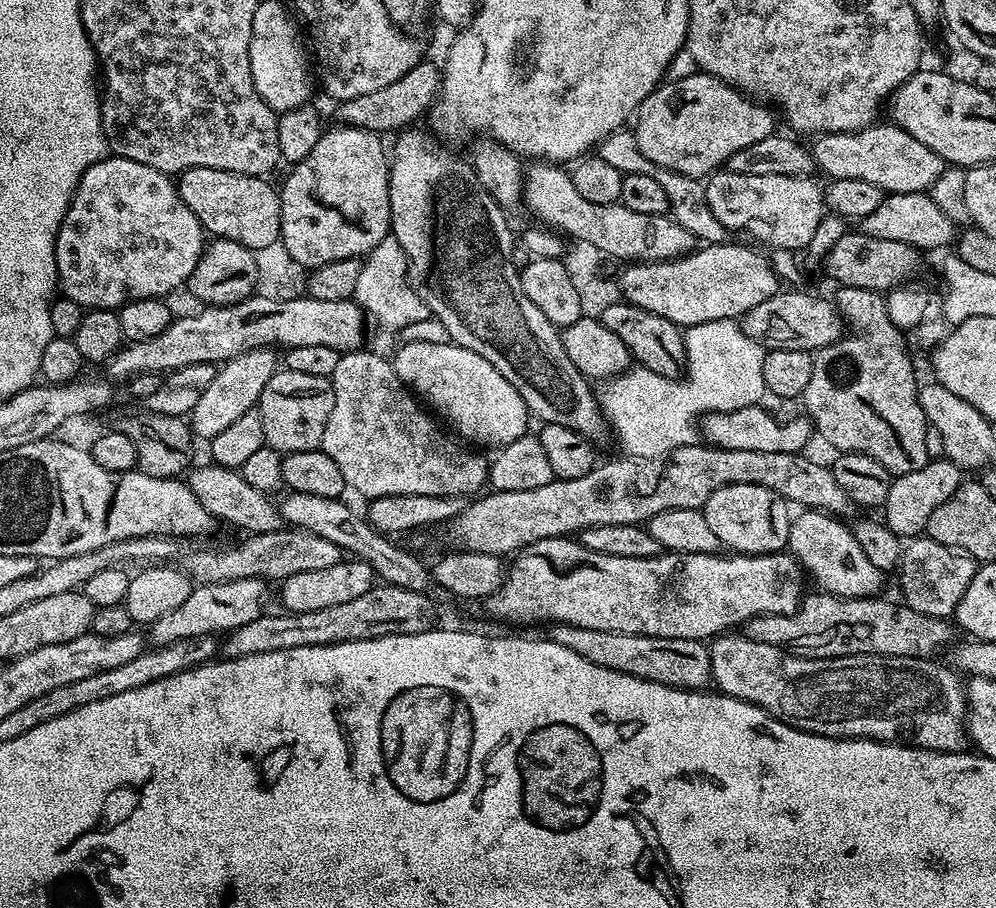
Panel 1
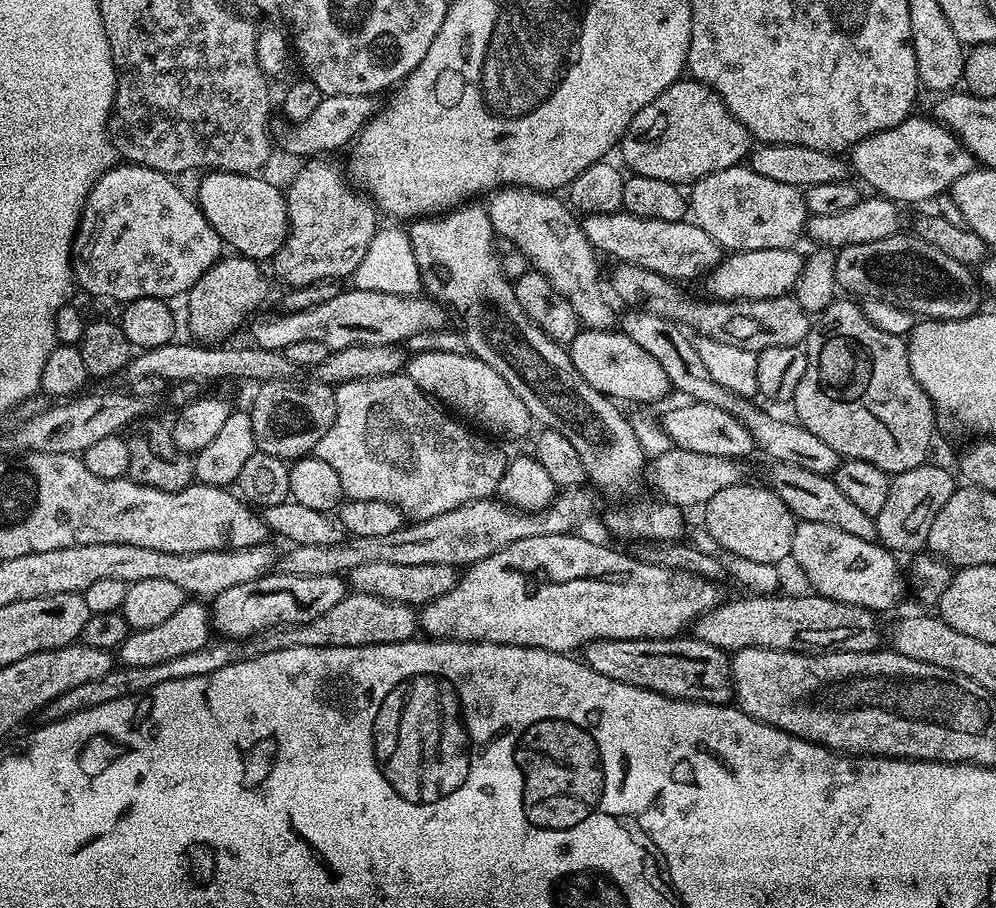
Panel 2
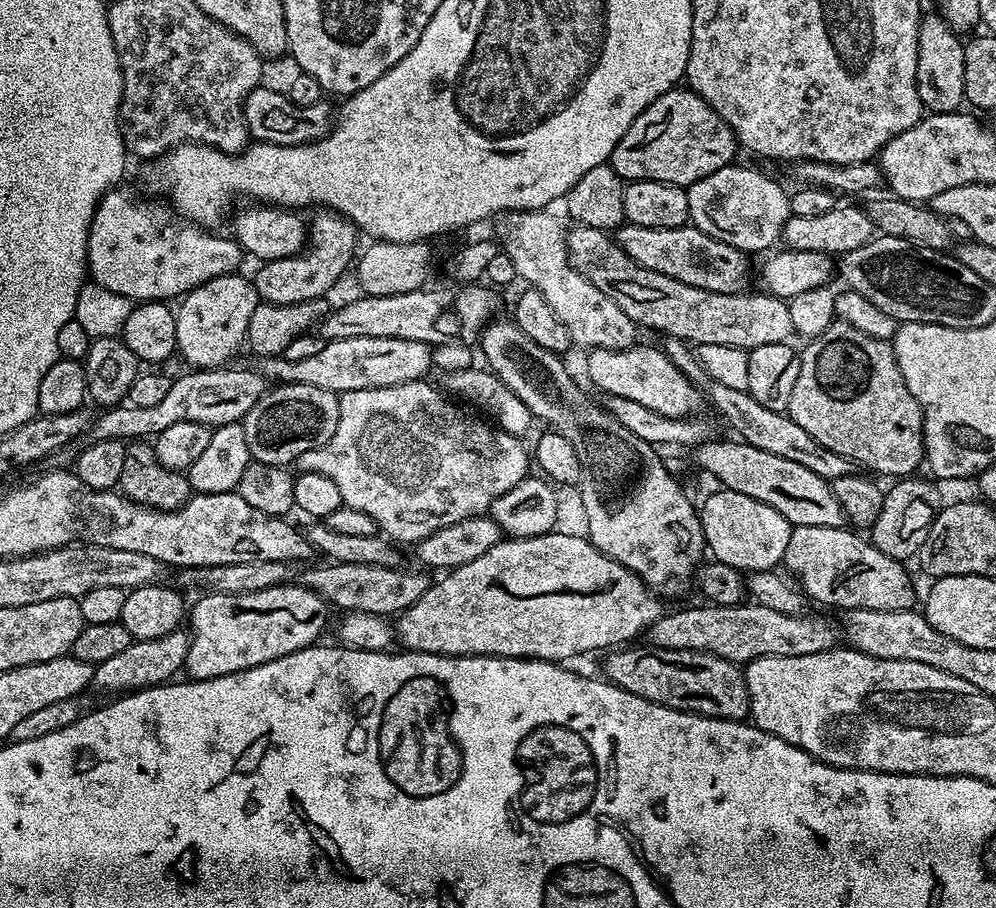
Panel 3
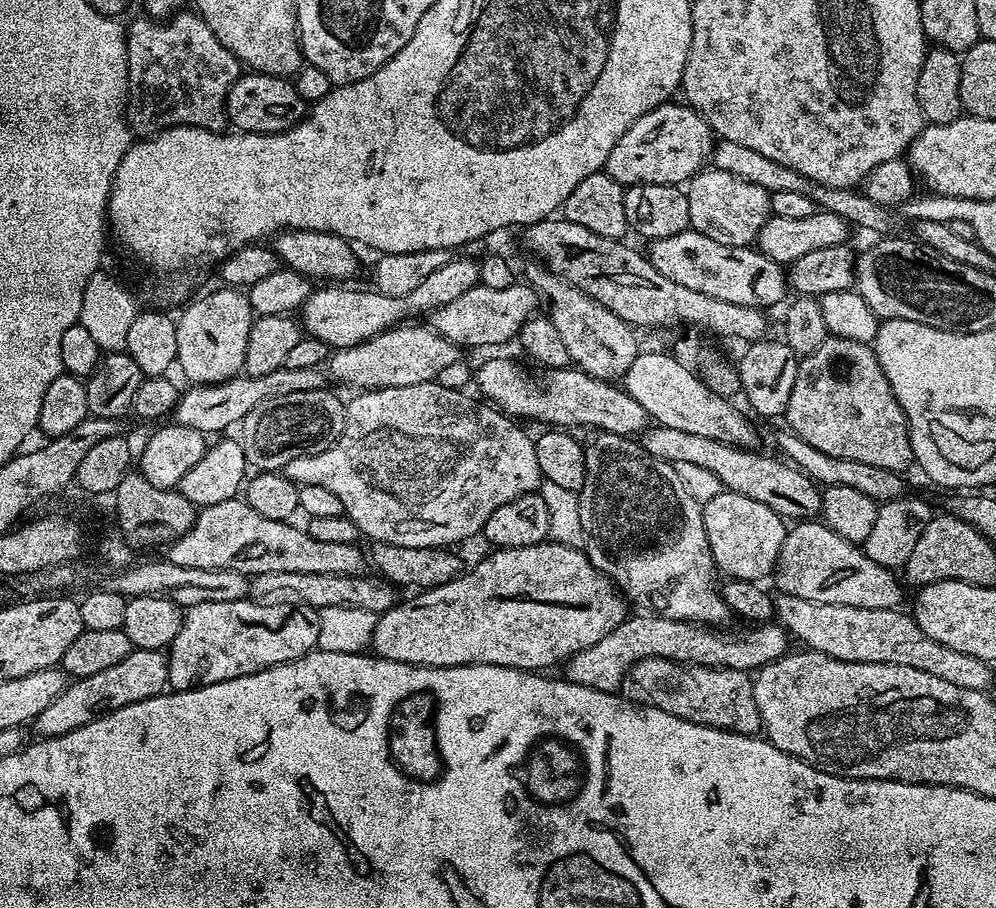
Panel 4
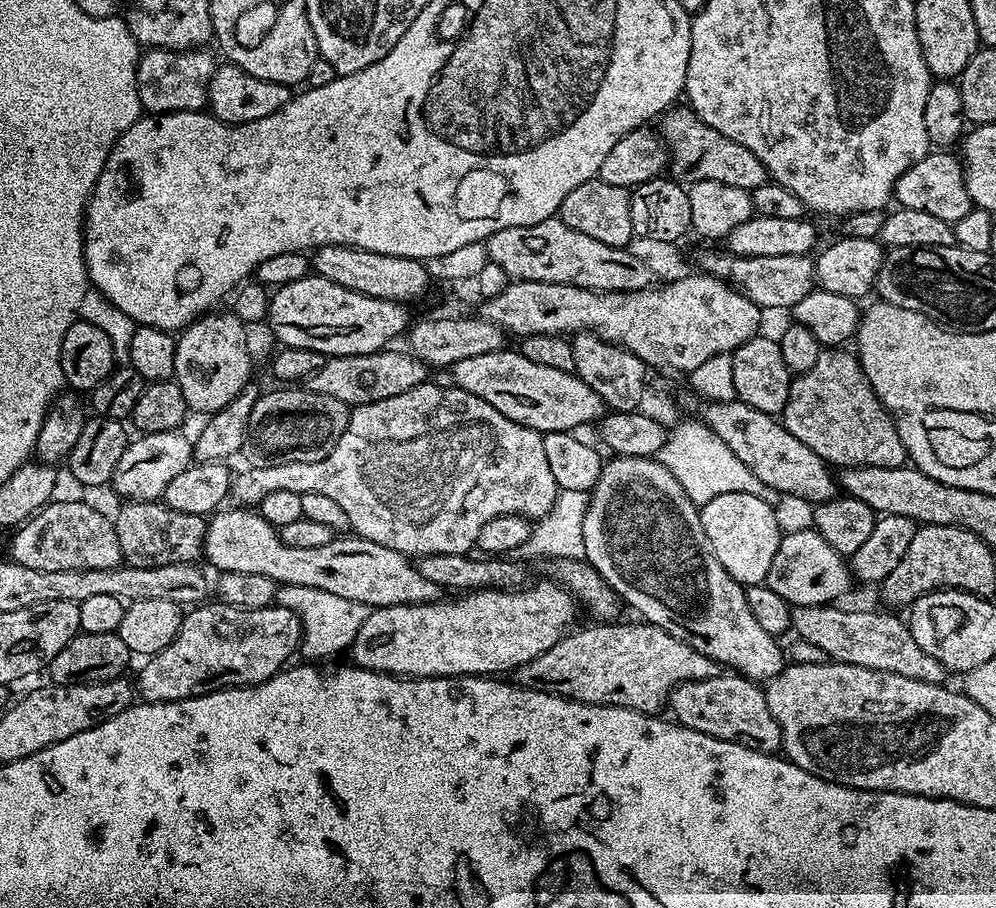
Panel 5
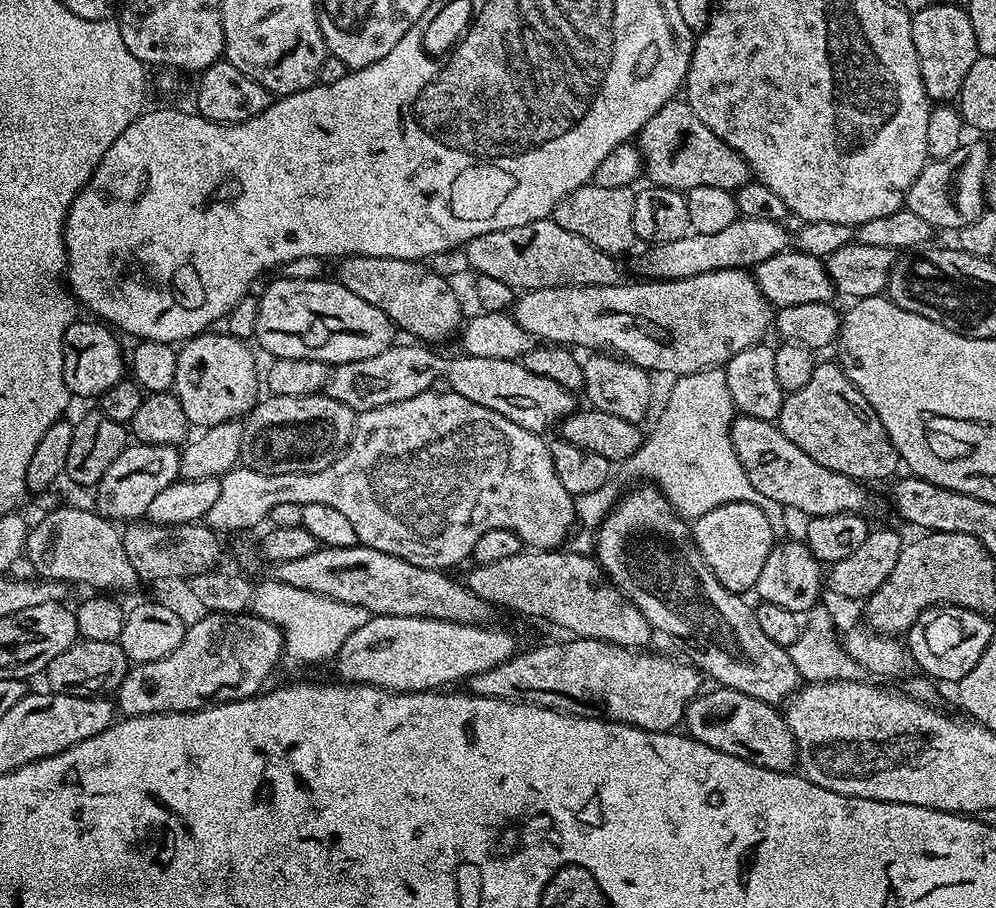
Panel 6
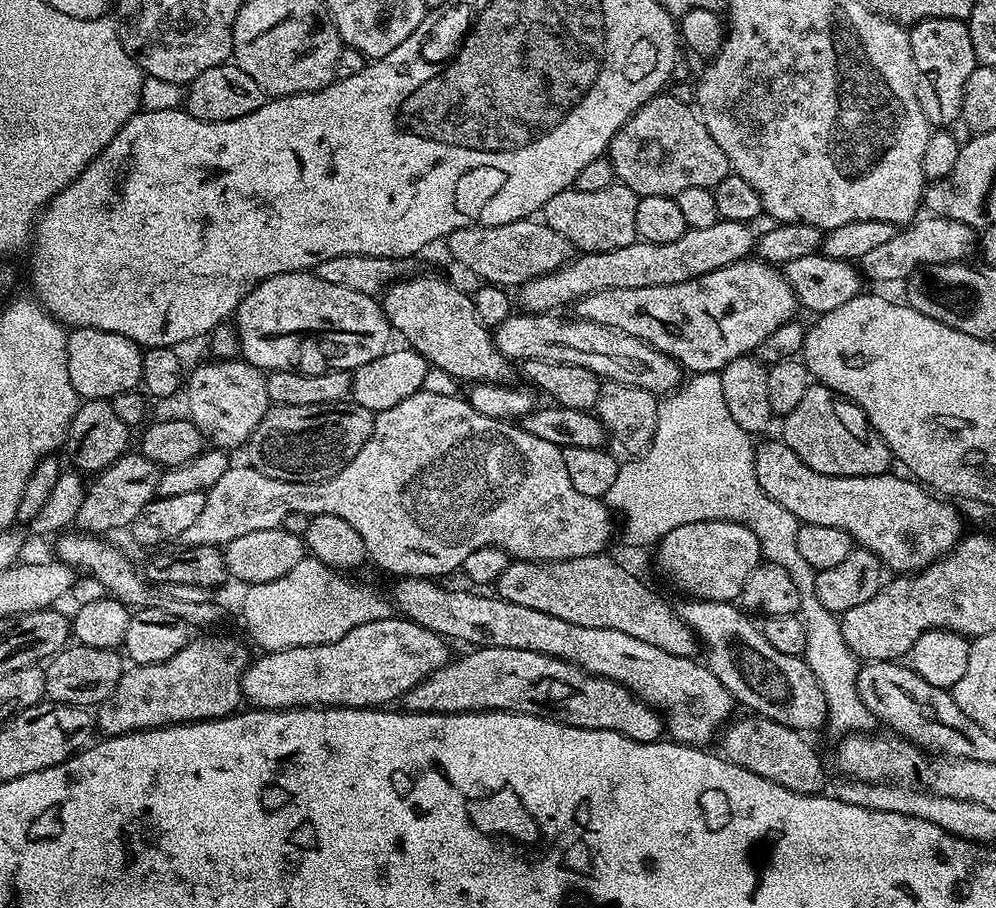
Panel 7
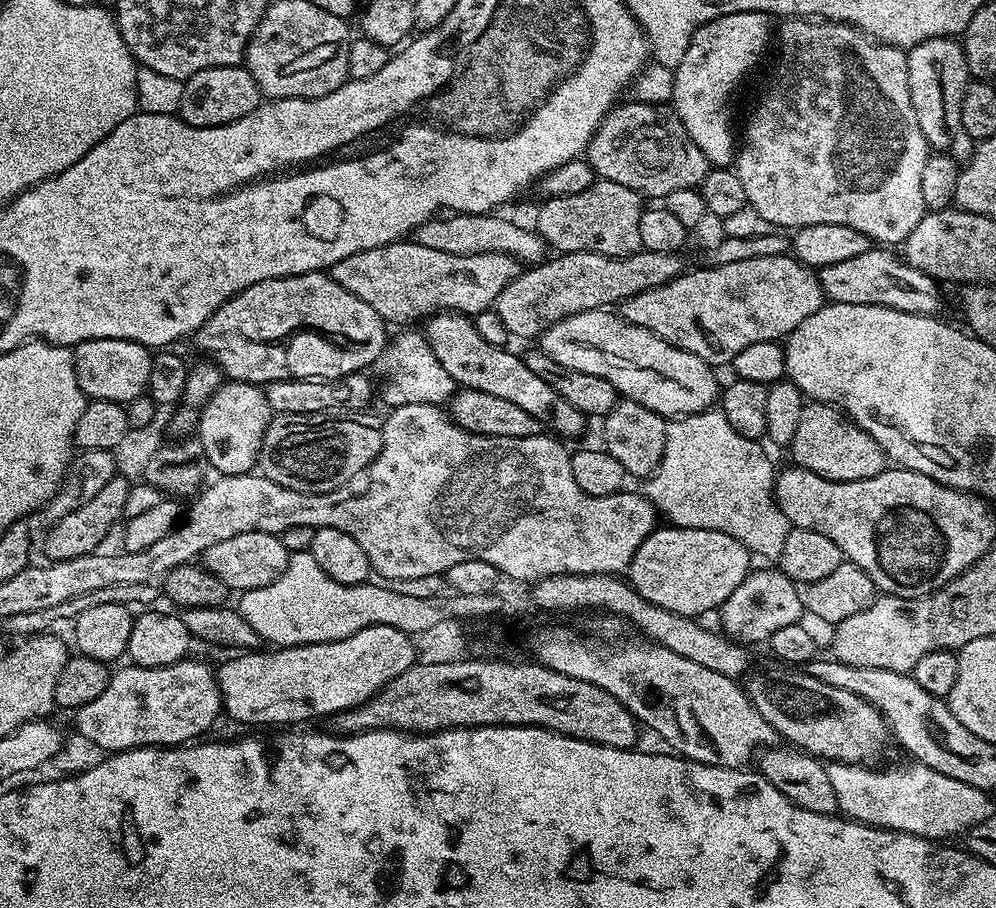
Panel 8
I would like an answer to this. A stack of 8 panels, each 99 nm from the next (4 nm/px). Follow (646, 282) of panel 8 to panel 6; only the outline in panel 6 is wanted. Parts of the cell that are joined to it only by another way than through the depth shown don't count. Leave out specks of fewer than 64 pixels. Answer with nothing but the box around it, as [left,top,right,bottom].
[644,218,790,280]

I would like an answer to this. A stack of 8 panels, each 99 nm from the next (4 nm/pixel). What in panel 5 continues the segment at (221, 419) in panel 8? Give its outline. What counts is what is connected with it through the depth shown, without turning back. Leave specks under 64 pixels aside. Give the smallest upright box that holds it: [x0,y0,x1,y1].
[174,310,252,414]

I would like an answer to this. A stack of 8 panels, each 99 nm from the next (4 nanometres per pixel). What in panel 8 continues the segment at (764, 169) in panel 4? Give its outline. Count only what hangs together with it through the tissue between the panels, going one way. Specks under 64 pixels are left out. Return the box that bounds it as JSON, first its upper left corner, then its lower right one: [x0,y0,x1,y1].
[586,103,710,198]

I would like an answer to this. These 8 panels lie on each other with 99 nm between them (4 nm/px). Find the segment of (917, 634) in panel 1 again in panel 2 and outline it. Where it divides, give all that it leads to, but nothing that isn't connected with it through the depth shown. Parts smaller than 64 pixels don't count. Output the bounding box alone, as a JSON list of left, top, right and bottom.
[690,594,881,654]

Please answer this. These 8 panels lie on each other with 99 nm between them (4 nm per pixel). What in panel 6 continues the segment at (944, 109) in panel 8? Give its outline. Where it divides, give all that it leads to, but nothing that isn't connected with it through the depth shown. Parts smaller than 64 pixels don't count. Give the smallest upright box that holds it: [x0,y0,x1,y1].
[911,2,980,102]

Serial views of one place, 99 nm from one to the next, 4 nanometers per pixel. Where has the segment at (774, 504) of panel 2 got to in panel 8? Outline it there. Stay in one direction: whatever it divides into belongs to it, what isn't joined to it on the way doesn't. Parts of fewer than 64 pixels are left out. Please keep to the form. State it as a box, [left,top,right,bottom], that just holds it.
[626,526,754,617]

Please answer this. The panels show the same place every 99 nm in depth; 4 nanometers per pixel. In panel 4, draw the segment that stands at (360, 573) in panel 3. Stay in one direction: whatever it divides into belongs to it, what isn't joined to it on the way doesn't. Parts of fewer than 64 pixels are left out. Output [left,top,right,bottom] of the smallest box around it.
[247,570,398,614]

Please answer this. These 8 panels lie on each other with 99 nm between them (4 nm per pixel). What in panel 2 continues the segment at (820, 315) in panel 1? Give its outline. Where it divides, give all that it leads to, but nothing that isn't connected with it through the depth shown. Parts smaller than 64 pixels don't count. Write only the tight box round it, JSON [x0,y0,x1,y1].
[612,263,810,352]

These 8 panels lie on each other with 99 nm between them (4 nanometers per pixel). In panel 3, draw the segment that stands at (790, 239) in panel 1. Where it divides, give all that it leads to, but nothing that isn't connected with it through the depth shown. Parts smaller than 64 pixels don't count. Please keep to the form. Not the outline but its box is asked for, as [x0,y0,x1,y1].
[687,162,789,253]

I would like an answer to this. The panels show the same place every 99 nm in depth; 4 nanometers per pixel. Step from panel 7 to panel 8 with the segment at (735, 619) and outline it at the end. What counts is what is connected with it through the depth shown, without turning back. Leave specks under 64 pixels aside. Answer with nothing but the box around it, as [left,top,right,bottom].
[746,666,890,764]

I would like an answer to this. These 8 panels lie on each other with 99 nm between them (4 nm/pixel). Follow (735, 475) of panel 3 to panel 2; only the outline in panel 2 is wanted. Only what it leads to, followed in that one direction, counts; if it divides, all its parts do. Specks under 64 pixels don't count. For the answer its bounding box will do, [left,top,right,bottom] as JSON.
[767,462,876,540]

